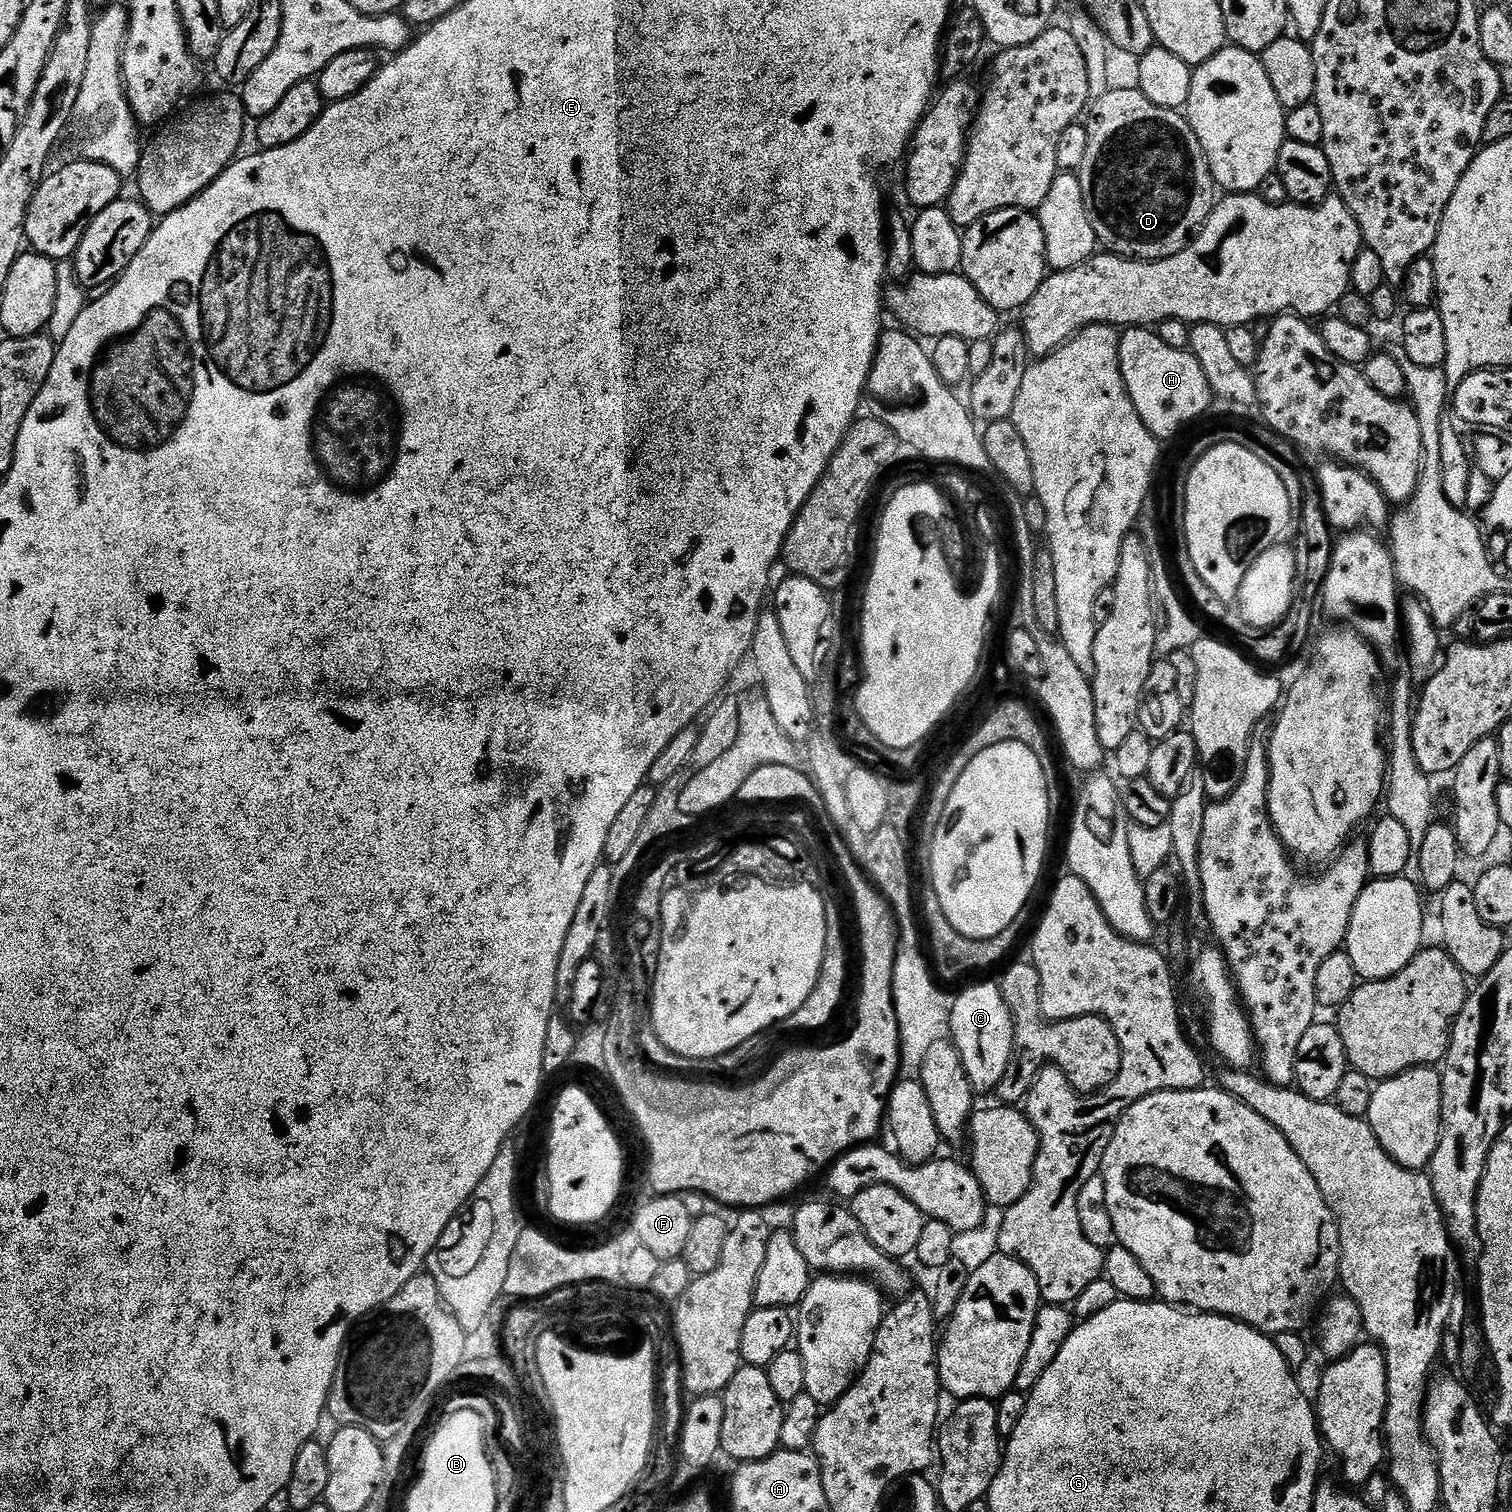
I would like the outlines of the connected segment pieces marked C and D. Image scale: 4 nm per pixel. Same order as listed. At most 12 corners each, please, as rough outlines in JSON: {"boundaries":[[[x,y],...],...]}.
{"boundaries":[[[999,983],[951,1001],[947,1027],[977,1093],[1006,1072],[1014,1038]],[[1092,100],[1078,170],[1109,253],[1178,254],[1218,203],[1187,115]]]}

